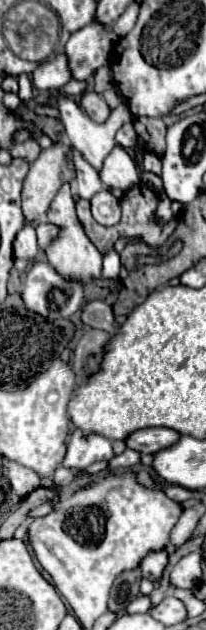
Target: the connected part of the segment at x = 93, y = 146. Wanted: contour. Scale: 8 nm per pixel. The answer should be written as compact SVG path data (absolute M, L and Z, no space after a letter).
M58 96L56 100L60 110L60 120L66 128L66 136L70 144L86 158L86 162L90 162L90 166L100 170L106 154L110 154L110 150L118 146L118 142L114 140L116 130L124 122L132 120L128 106L120 104L106 122L98 124L90 120L90 116L84 114L74 100L66 96Z

